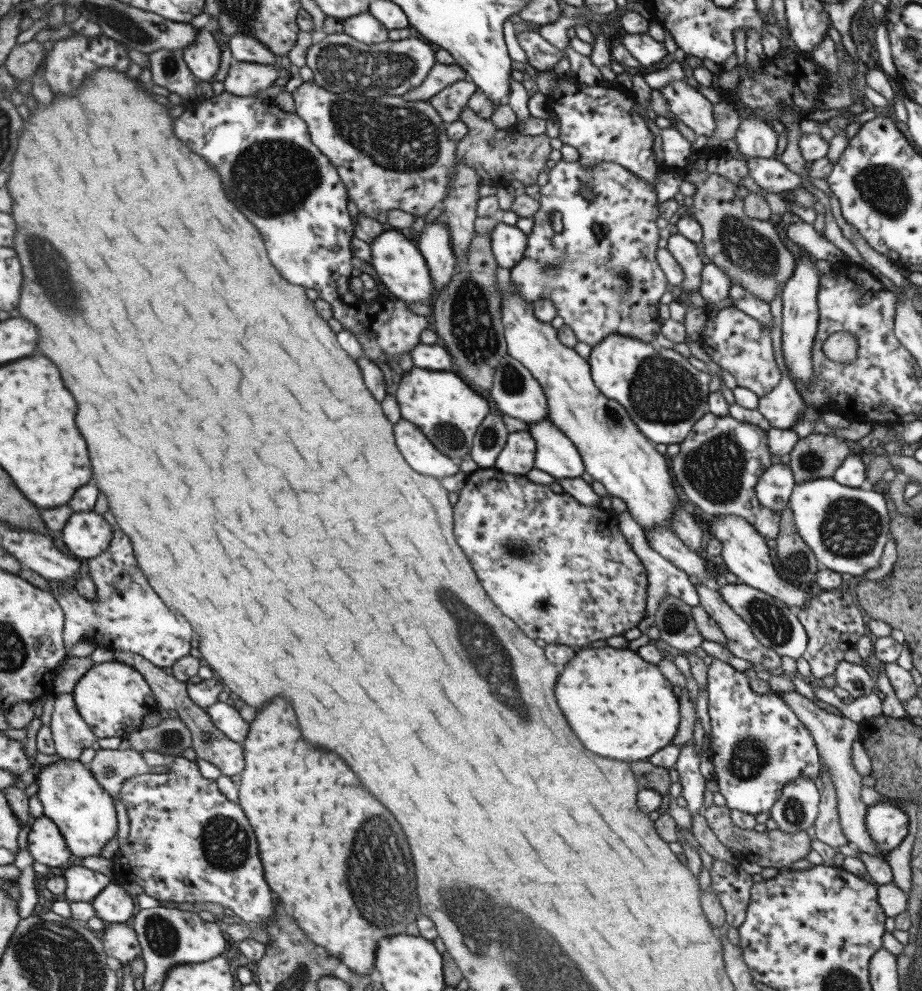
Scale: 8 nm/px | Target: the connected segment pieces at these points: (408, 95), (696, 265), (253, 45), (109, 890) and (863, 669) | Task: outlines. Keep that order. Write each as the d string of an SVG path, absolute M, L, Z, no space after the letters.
M435 63L425 80L419 86L404 92L401 97L408 101L427 101L431 96L443 90L446 86L457 82L458 80L466 80L465 71L455 63L445 65Z
M677 232L668 236L666 251L674 258L684 274L679 287L685 295L687 290L698 288L700 272L704 265L701 263L701 253L698 253L700 246Z
M233 35L229 37L228 48L232 61L252 62L264 65L273 65L278 72L278 77L289 79L290 74L279 66L274 54L259 41L245 35Z
M108 883L90 902L95 917L107 923L128 923L133 917L135 904L131 895L116 884Z
M841 660L832 672L835 684L850 694L850 698L867 696L874 690L874 681L866 665L857 665Z

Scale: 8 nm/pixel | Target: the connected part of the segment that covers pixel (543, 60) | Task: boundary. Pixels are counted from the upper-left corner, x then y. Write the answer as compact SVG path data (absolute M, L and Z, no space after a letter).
M520 32L516 38L521 50L525 53L526 64L531 71L549 71L555 63L564 58L564 54L558 48L543 40L535 32Z

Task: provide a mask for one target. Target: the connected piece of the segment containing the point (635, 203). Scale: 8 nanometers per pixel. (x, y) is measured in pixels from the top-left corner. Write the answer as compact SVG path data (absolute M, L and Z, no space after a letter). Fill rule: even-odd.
M563 160L557 162L555 166L549 169L548 180L540 184L537 199L539 208L534 212L533 226L529 234L526 235L526 245L523 251L523 256L506 272L509 279L512 280L512 285L518 290L522 299L528 303L535 302L541 299L549 299L556 308L556 315L563 319L563 322L571 328L575 338L579 342L584 342L590 347L595 346L599 341L602 341L607 335L622 334L630 336L631 338L638 338L646 343L654 342L653 334L660 330L661 321L657 315L657 307L659 304L659 297L665 292L666 276L659 268L656 259L656 249L658 240L658 228L655 227L655 219L658 217L657 200L655 197L655 190L653 184L648 184L641 180L638 176L623 169L623 167L616 163L601 162L591 167L583 167L579 160L576 162L564 162ZM581 187L587 187L594 192L592 200L585 200L578 190ZM557 212L561 216L562 230L555 232L548 221L548 216Z

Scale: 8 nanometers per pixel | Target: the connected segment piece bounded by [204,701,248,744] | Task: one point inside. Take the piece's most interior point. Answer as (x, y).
(225, 717)

